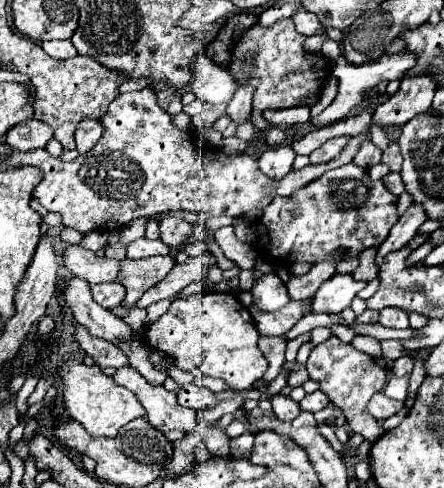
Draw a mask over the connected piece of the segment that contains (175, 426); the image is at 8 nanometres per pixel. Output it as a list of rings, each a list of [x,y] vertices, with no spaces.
[[[131,366],[117,368],[113,374],[113,380],[137,394],[139,402],[147,410],[147,420],[155,430],[159,430],[159,432],[181,430],[185,434],[195,432],[197,412],[193,408],[179,406],[175,392],[169,392],[163,386],[149,384]]]

